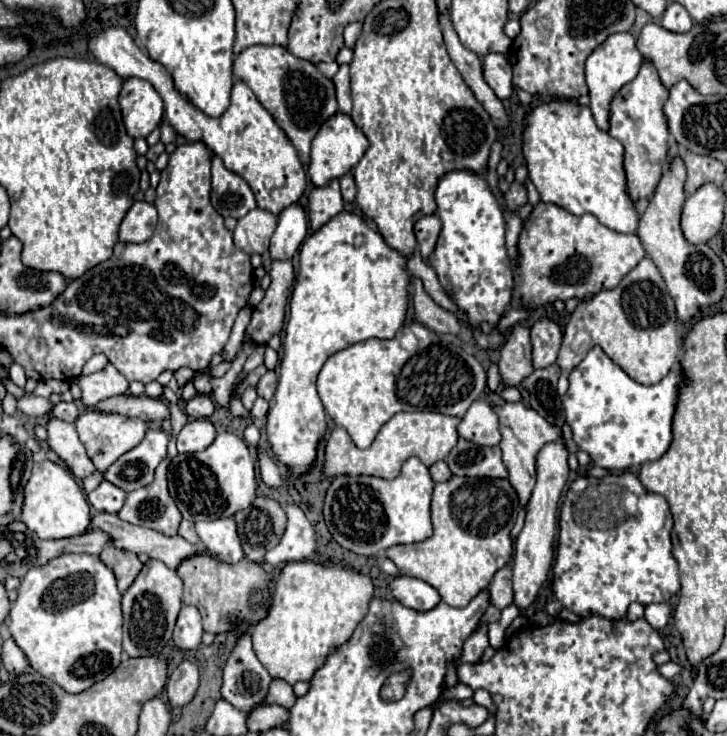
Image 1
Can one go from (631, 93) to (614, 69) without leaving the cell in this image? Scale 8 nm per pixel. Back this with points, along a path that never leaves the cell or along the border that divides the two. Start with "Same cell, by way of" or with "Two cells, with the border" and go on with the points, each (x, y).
Two cells, with the border (608, 131), (610, 102), (622, 86), (629, 84), (636, 78), (642, 65), (643, 57)

